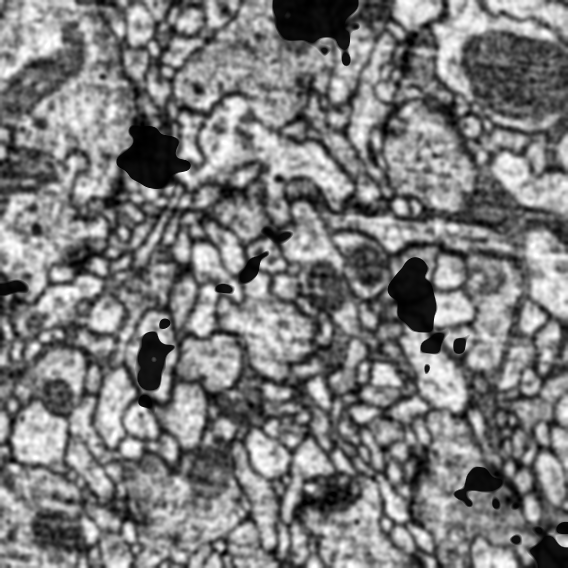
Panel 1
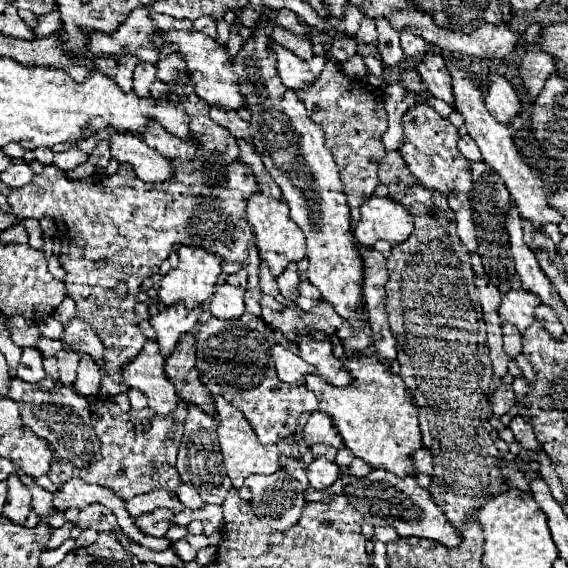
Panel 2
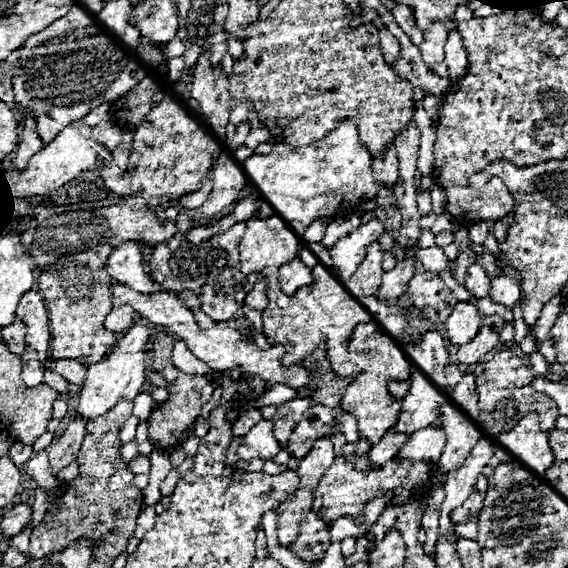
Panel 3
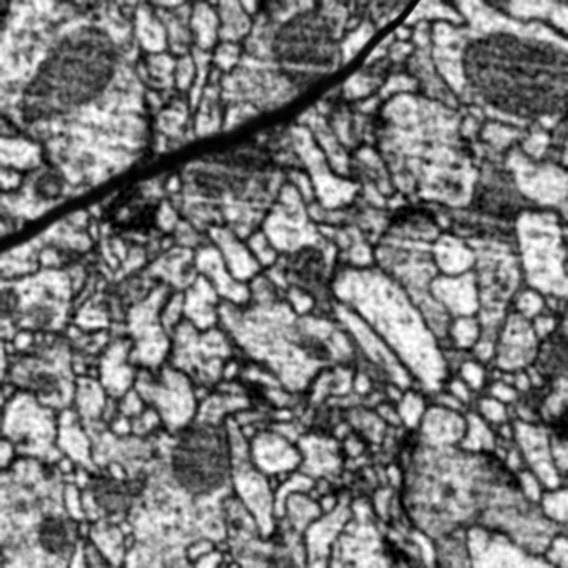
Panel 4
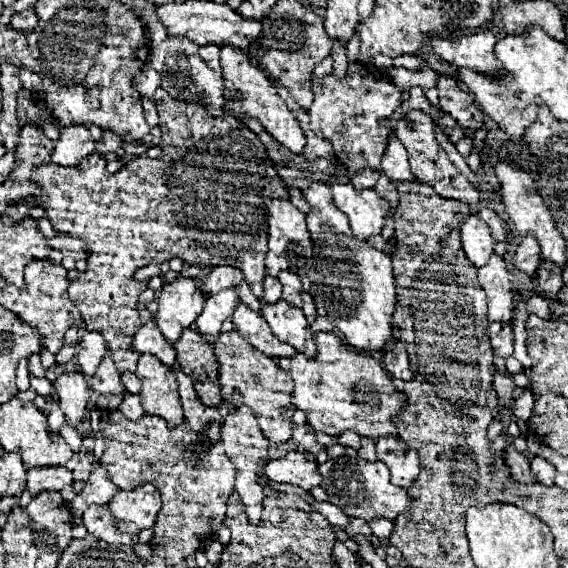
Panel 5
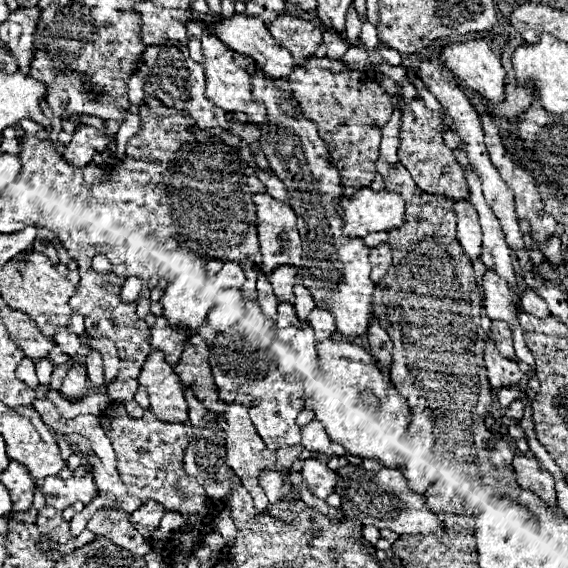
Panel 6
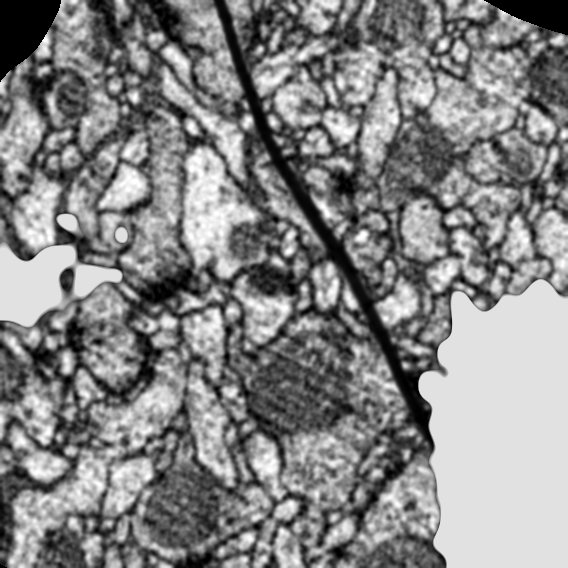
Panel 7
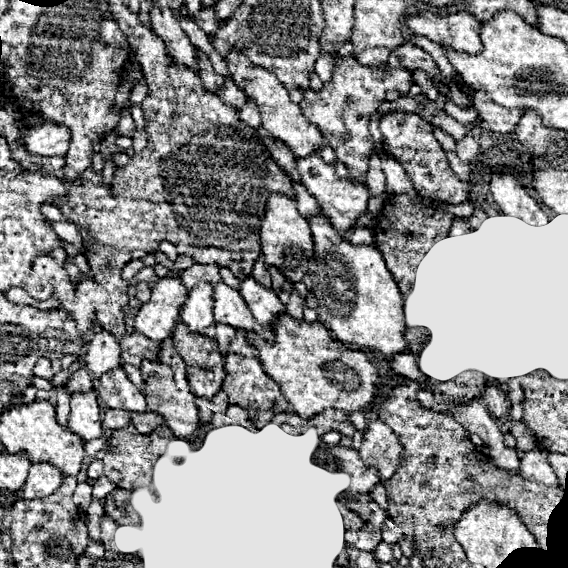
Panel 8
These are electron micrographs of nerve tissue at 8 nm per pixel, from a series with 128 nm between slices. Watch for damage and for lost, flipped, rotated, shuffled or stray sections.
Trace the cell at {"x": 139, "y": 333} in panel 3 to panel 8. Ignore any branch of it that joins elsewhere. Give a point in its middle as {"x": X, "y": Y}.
{"x": 351, "y": 288}

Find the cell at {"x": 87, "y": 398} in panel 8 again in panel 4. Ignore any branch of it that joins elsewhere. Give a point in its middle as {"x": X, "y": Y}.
{"x": 72, "y": 438}

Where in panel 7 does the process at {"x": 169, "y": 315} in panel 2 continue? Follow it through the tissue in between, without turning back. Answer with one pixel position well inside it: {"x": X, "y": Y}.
{"x": 438, "y": 275}

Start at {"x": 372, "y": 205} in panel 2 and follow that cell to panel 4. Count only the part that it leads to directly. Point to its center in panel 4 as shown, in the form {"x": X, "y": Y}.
{"x": 331, "y": 192}

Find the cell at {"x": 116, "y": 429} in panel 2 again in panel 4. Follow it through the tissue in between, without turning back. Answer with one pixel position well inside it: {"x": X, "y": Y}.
{"x": 186, "y": 477}

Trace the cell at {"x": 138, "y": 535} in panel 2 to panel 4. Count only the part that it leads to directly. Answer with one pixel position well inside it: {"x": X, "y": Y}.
{"x": 0, "y": 452}

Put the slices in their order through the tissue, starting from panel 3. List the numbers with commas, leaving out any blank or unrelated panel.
3, 1, 4, 7, 8, 5, 6, 2

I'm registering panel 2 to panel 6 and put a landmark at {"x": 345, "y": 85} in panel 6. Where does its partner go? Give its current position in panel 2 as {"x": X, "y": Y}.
{"x": 351, "y": 89}

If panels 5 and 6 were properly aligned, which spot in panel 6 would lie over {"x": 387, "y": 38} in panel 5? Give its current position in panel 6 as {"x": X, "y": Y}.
{"x": 381, "y": 34}

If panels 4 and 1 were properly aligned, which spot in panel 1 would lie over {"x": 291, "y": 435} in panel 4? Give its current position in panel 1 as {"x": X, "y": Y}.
{"x": 296, "y": 442}

